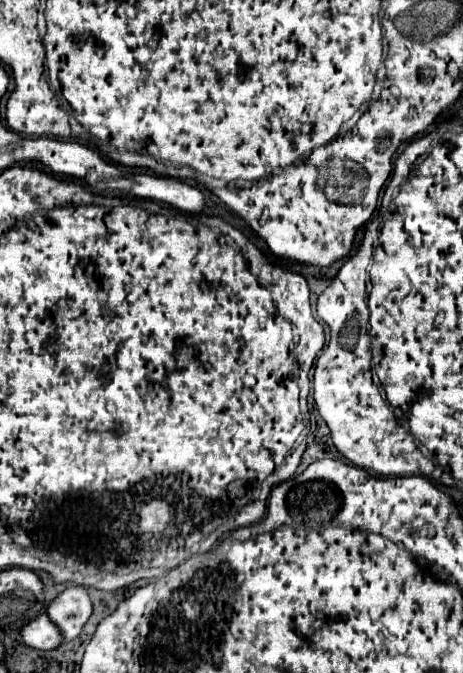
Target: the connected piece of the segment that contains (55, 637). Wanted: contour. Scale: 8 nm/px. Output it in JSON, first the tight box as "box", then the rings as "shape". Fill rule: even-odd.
{"box":[21,614,63,650],"shape":[[[39,614],[37,618],[33,618],[33,622],[23,626],[21,636],[27,646],[37,650],[53,650],[63,642],[61,630],[53,626],[53,620],[47,614]]]}

